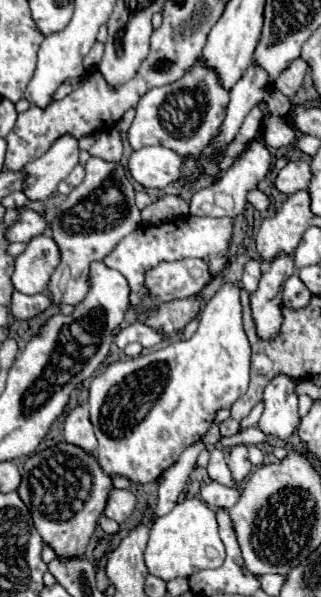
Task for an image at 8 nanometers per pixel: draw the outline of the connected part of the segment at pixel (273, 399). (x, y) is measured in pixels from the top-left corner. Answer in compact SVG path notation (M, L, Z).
M277 374L263 392L263 416L259 420L259 428L269 434L277 436L279 440L287 440L295 428L299 426L299 412L297 412L297 382L291 380L287 374Z

